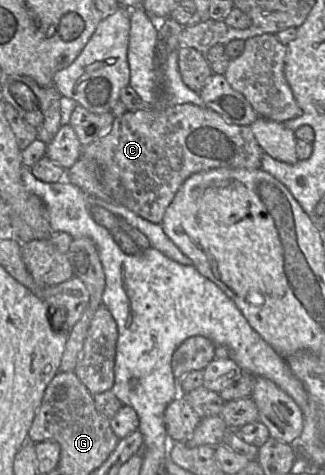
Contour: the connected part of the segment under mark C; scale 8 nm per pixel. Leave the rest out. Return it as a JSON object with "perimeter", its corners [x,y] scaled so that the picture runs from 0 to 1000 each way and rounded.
{"perimeter":[[[560,217],[514,225],[440,221],[354,246],[338,276],[252,314],[252,328],[292,339],[311,383],[354,427],[366,427],[437,459],[492,472],[514,436],[563,383],[588,368],[662,354],[803,354],[812,318],[766,265],[692,255],[640,225]]]}

